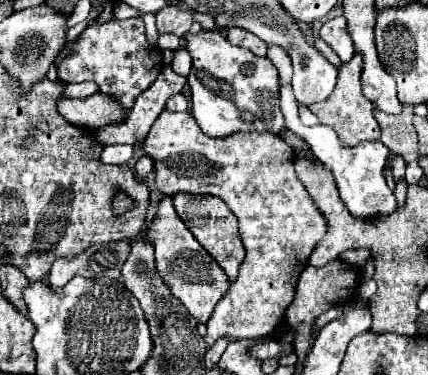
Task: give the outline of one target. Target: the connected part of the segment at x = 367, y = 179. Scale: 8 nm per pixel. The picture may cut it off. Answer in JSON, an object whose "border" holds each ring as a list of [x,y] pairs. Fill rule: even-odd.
{"border":[[[281,85],[281,111],[285,115],[285,125],[289,131],[301,135],[309,147],[313,149],[315,157],[331,167],[341,199],[345,205],[361,205],[361,217],[371,217],[371,215],[383,215],[391,213],[397,207],[395,193],[388,187],[385,177],[383,177],[383,165],[387,163],[391,151],[387,145],[381,141],[365,141],[355,147],[341,147],[337,141],[337,133],[329,129],[327,125],[315,125],[315,127],[305,127],[299,119],[297,113],[297,103],[293,94],[292,86]]]}

